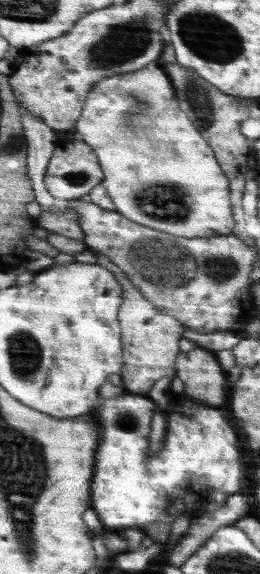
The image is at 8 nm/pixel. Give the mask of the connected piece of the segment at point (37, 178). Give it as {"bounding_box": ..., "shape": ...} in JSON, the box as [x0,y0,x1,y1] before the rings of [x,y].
{"bounding_box":[19,106,59,210],"shape":[[[19,106],[25,135],[28,140],[28,175],[32,179],[35,200],[41,210],[53,210],[55,198],[45,187],[44,177],[49,160],[53,157],[55,147],[59,143],[53,131],[37,114]]]}

